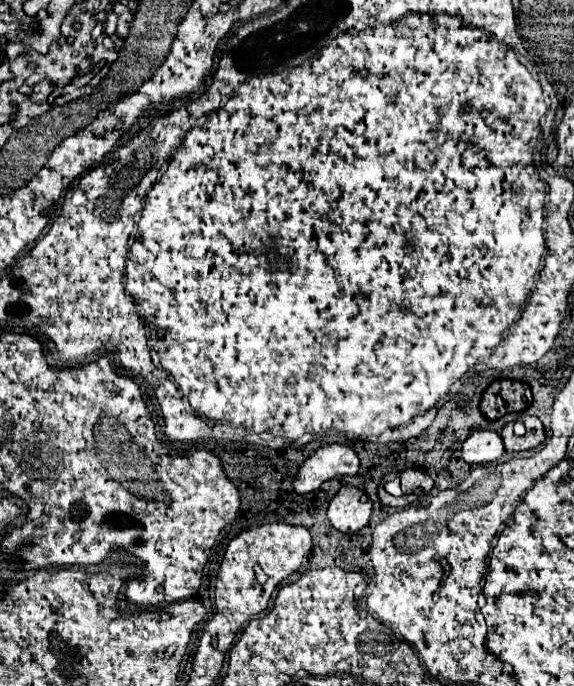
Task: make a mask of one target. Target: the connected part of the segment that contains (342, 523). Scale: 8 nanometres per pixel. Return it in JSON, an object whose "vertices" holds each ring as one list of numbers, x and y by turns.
{"vertices":[[344,485,328,505,328,519,340,533,352,535,368,525,372,501,368,495,352,485]]}

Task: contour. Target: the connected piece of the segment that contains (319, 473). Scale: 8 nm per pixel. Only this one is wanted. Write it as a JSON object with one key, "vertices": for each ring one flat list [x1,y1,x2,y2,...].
{"vertices":[[324,445,312,457,304,461,294,479,296,493,316,491,324,481,340,477,340,475,356,475,360,469,358,455,346,445]]}

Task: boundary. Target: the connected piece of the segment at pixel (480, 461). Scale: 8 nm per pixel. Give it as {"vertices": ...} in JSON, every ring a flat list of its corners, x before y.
{"vertices":[[474,431,462,445,462,457,470,465,484,465,506,453,502,439,494,431]]}

